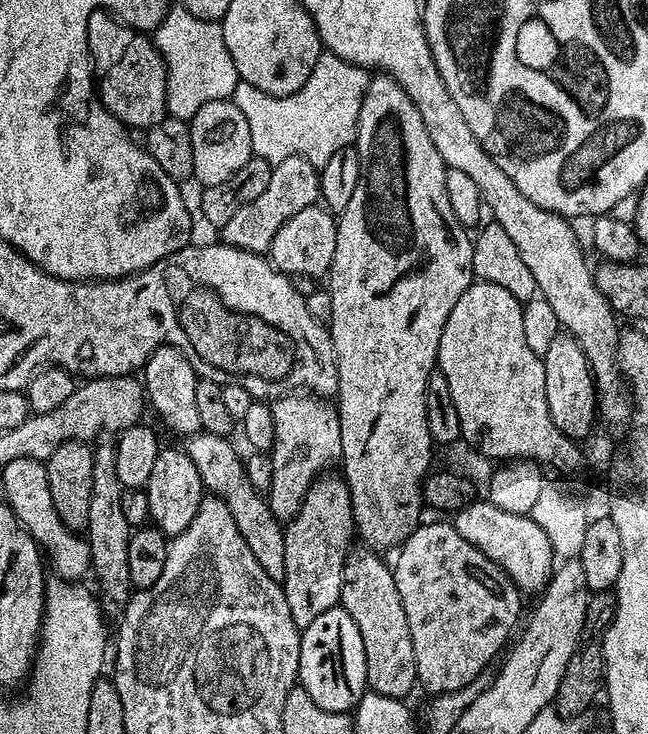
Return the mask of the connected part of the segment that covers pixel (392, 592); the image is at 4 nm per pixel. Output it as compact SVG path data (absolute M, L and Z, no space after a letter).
M349 551L342 570L342 594L339 607L354 618L358 634L362 634L362 646L366 650L366 674L371 691L404 700L417 687L414 666L414 642L410 638L410 622L406 622L406 609L398 598L398 586L394 574L379 551Z

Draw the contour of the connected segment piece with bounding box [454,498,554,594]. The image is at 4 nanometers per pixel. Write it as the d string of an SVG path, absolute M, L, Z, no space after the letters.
M477 498L455 513L454 527L466 542L470 542L470 546L482 550L490 562L498 565L521 593L540 594L544 591L553 574L554 553L545 531L532 520L531 515L506 514L487 498Z

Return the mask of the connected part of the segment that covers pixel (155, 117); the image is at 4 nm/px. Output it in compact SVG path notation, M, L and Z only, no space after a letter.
M133 39L131 46L103 73L104 90L101 89L100 97L104 109L114 118L118 118L121 124L129 129L141 128L147 130L163 120L168 107L166 106L166 78L168 71L164 60L160 57L155 43L151 39Z

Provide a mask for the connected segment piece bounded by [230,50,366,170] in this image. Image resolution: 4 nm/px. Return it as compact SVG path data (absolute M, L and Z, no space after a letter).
M324 50L321 51L310 78L306 78L306 82L296 92L289 92L287 96L267 96L265 92L258 90L258 86L250 86L250 82L241 80L230 99L238 106L238 110L242 110L242 115L250 126L253 156L260 156L273 166L291 156L301 156L319 170L326 162L330 162L332 155L338 154L338 150L349 147L355 141L356 119L360 113L365 87L365 69Z

